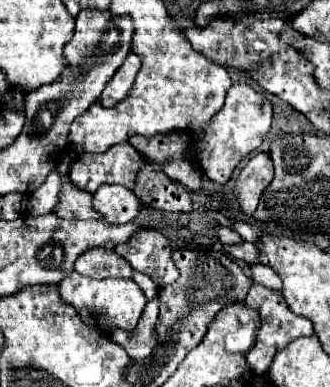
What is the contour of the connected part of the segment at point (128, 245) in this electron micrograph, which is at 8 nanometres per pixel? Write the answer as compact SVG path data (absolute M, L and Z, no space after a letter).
M140 229L114 251L122 255L136 271L150 275L152 281L160 287L170 285L178 279L178 269L170 257L172 247L160 231Z

